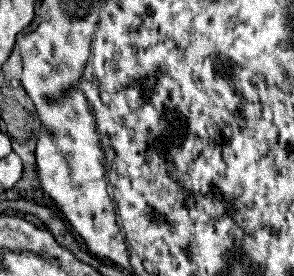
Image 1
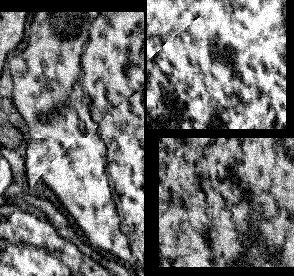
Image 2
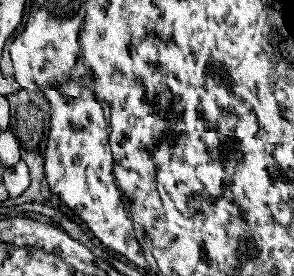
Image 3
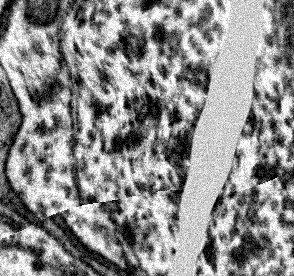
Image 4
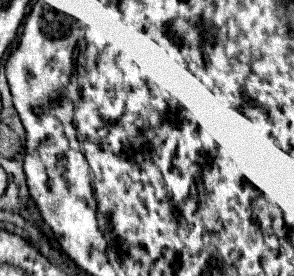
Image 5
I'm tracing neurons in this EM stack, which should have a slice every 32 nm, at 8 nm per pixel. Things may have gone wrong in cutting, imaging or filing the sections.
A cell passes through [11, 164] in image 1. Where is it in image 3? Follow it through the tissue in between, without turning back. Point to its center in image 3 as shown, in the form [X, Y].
[16, 180]

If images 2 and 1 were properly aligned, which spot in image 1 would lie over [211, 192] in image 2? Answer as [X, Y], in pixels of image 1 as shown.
[194, 208]

